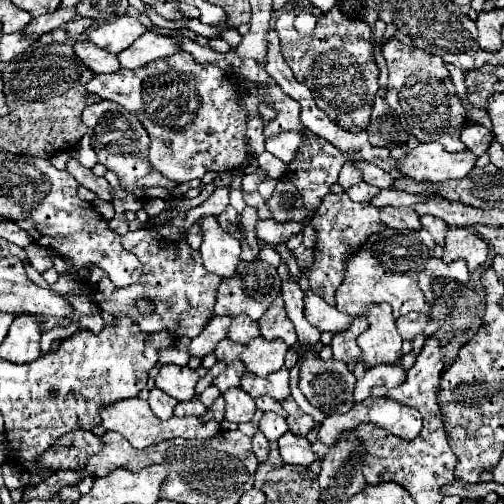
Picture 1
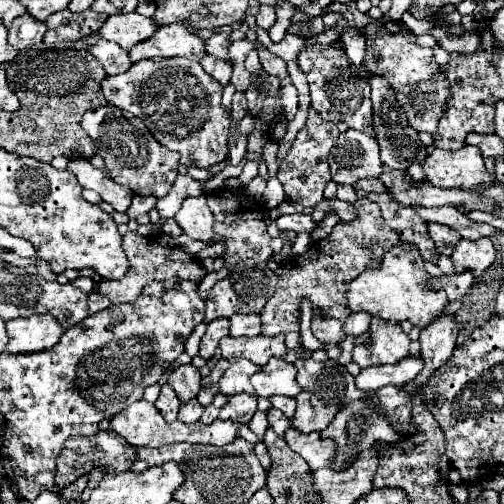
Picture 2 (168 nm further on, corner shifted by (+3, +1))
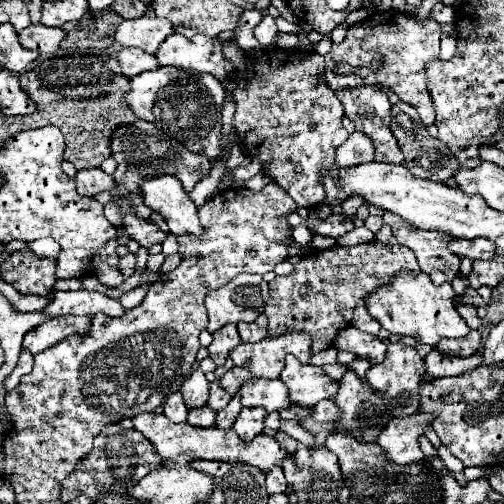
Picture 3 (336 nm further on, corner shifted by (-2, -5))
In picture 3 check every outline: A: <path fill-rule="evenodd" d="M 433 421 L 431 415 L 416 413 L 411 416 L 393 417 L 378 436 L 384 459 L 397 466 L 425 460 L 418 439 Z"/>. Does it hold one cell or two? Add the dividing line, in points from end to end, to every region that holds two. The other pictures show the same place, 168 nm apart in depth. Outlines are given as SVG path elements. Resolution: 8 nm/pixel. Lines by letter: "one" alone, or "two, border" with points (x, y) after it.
A: one

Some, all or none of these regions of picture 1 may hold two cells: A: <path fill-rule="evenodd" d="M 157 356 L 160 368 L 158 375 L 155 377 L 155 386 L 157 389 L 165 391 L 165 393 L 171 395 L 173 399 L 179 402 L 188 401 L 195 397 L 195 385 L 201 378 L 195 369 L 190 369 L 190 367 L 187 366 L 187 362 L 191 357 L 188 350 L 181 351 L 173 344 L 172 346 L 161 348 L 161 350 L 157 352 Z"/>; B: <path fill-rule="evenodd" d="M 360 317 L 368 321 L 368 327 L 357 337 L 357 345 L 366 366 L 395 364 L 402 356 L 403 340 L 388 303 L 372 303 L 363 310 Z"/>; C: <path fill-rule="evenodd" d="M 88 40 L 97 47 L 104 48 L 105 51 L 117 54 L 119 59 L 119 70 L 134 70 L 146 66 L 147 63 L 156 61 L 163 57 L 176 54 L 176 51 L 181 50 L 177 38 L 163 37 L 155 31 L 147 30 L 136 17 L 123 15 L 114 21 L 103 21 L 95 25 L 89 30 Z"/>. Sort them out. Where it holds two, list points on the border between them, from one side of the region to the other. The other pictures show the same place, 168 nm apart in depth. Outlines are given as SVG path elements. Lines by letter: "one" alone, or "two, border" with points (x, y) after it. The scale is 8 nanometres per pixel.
A: two, border (159, 366), (164, 363), (186, 366)
B: one
C: two, border (146, 29), (129, 46), (117, 54)

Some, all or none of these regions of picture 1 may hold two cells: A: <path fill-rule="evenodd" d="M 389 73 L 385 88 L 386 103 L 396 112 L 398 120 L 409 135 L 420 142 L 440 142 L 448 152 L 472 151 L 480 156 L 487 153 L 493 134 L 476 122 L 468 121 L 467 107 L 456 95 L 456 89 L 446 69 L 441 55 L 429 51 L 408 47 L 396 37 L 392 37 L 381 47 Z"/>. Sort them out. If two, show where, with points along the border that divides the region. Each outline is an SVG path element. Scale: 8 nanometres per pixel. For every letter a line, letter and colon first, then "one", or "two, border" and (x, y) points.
A: two, border (467, 121), (460, 132), (460, 140), (467, 149)

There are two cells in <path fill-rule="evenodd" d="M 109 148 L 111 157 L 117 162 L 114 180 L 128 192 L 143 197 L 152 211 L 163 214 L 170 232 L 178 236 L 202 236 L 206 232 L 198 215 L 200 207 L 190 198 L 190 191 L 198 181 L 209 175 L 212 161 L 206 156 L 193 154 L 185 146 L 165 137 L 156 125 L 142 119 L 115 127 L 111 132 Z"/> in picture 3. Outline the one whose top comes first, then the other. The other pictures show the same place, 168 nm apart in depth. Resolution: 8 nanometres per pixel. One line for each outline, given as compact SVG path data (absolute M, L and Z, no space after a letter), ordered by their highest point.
M142 119L115 127L111 132L109 148L111 157L117 162L114 180L128 192L140 197L143 197L141 184L145 180L166 174L177 176L185 186L186 192L190 193L198 181L209 175L213 167L212 161L206 156L193 154L185 146L165 137L156 125Z
M162 175L141 184L143 201L152 211L163 214L170 232L202 236L206 232L199 219L200 207L190 198L177 176Z

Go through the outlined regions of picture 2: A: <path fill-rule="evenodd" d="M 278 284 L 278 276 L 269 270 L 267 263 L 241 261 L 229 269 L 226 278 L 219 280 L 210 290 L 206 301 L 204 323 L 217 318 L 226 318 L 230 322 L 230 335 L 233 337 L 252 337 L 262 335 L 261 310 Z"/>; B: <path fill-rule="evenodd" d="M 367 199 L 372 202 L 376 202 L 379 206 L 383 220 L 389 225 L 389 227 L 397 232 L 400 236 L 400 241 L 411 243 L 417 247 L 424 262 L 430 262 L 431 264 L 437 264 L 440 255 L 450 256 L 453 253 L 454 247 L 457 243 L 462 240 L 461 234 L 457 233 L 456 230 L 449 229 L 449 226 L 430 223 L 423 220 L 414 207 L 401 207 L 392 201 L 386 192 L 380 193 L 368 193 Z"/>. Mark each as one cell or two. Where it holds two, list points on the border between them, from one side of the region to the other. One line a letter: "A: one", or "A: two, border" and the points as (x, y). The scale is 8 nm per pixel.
A: two, border (259, 314), (235, 312), (228, 319)
B: two, border (429, 222), (427, 226), (428, 235), (439, 255)

